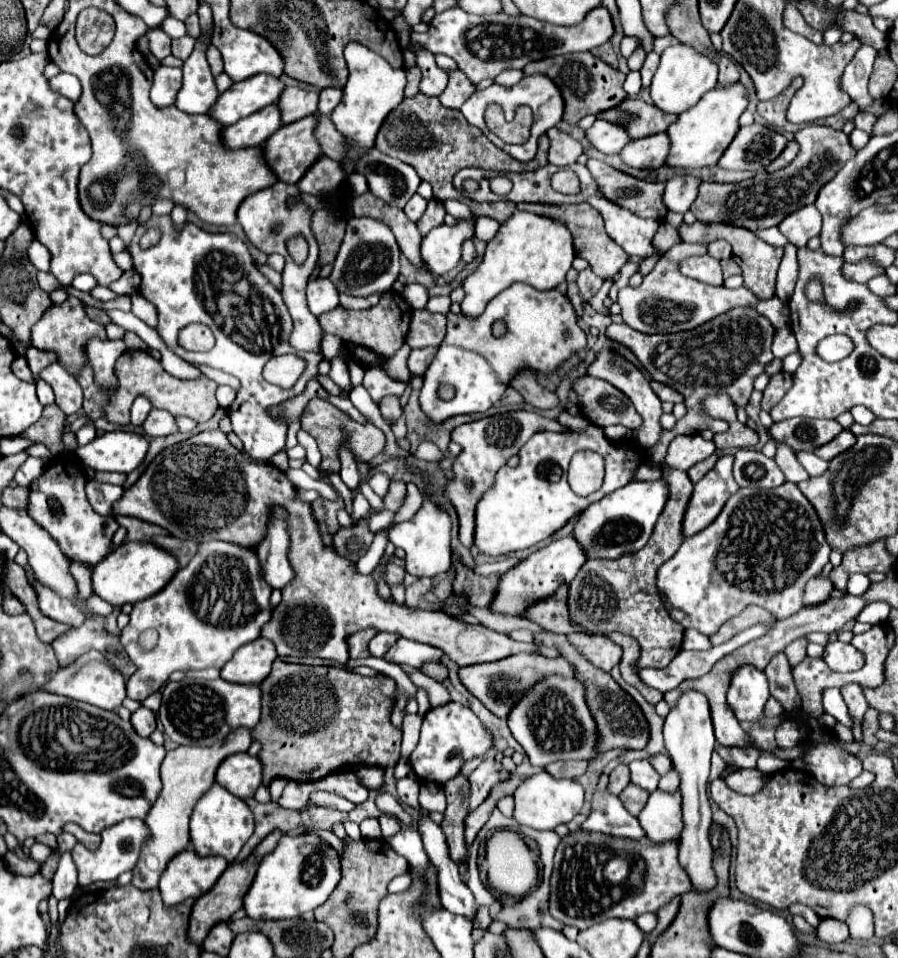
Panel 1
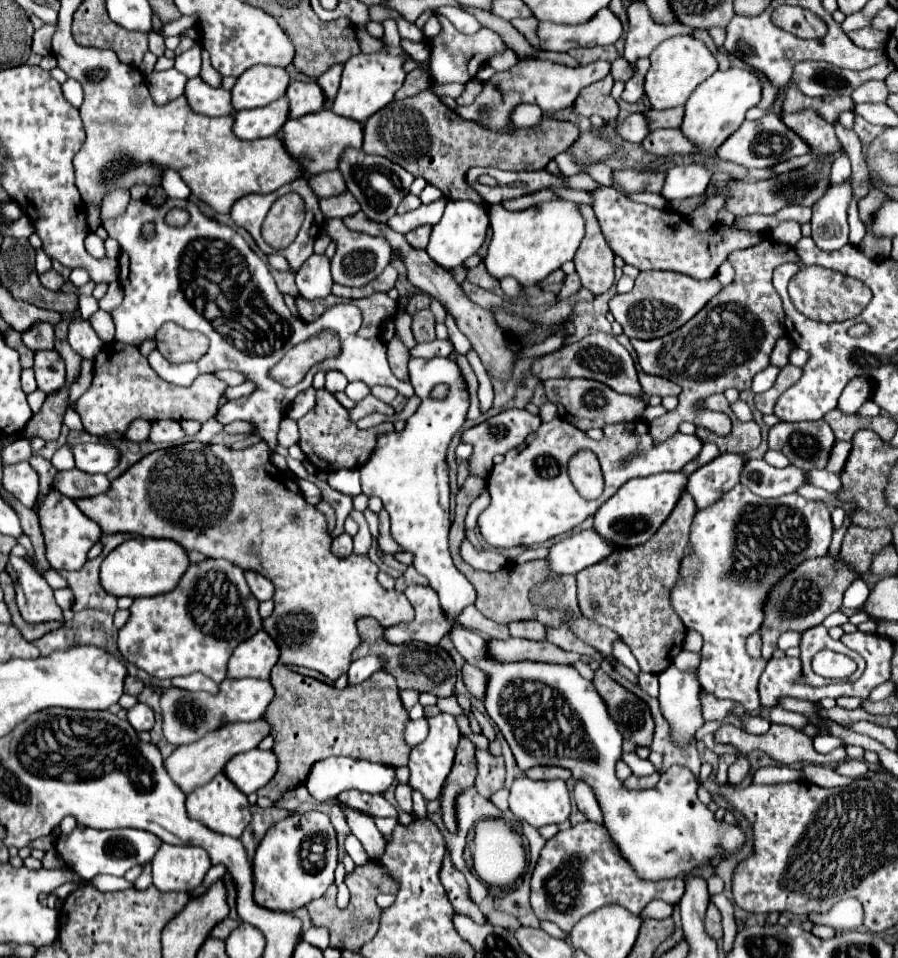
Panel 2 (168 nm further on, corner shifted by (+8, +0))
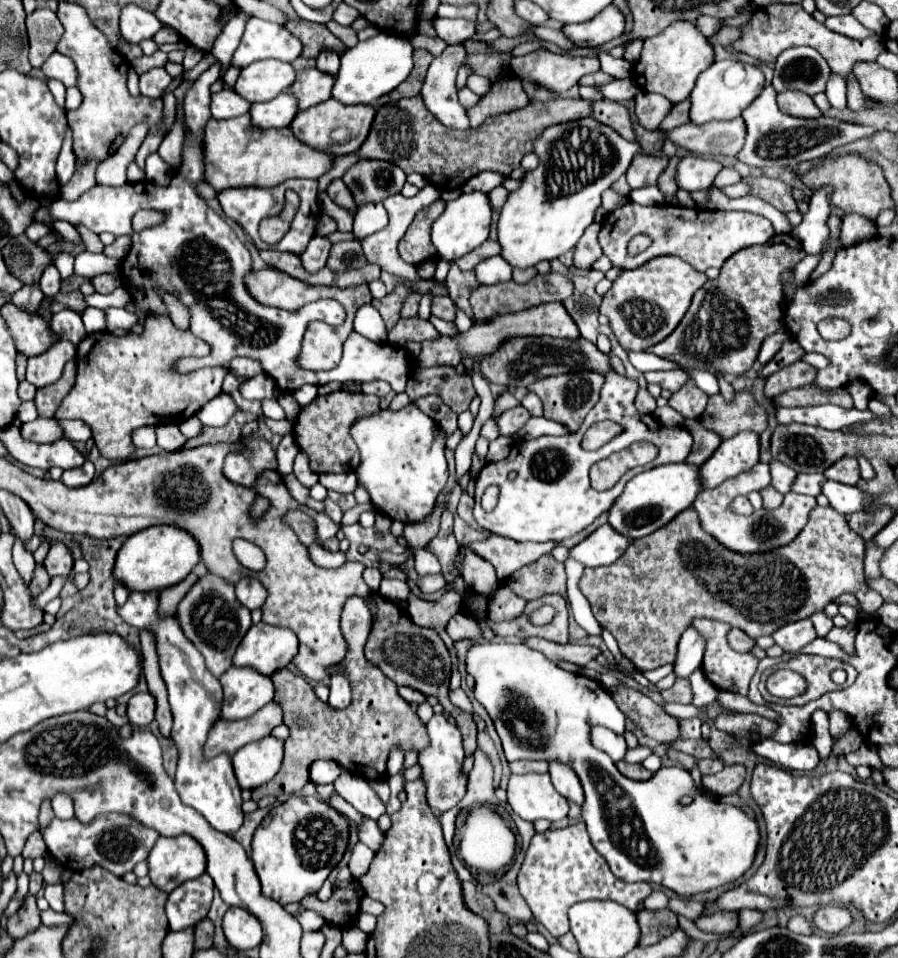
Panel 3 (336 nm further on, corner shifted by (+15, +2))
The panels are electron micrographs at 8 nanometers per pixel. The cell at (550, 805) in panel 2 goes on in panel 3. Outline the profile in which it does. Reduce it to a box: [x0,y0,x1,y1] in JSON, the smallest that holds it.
[508,774,568,822]

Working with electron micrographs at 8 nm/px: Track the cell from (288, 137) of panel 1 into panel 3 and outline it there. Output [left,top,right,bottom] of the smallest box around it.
[288,98,374,156]

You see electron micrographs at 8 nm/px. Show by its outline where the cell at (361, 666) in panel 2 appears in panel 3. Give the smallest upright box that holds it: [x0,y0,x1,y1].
[328,672,350,708]

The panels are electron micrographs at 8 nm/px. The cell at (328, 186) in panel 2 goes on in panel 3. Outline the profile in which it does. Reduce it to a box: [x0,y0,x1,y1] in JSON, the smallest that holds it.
[326,180,356,212]

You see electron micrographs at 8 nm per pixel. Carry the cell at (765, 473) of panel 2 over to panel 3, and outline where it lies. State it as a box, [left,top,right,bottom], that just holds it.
[792,474,826,496]

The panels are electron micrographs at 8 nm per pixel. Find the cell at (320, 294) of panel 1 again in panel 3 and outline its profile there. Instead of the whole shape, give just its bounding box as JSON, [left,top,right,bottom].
[300,236,330,274]

